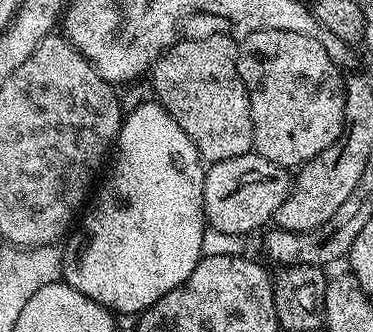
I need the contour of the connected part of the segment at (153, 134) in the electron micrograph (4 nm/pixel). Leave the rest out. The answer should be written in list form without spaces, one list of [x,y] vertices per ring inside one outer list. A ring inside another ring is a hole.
[[[155,101],[140,103],[129,115],[127,112],[123,116],[120,135],[114,144],[114,159],[115,155],[116,168],[113,169],[112,176],[105,181],[104,188],[95,192],[96,204],[83,212],[78,226],[67,236],[63,244],[62,279],[113,313],[141,313],[163,295],[170,293],[170,289],[182,285],[182,281],[190,277],[190,273],[202,257],[203,235],[206,230],[206,167],[194,141],[186,137],[182,125],[178,125],[178,121],[170,117],[168,110]]]

